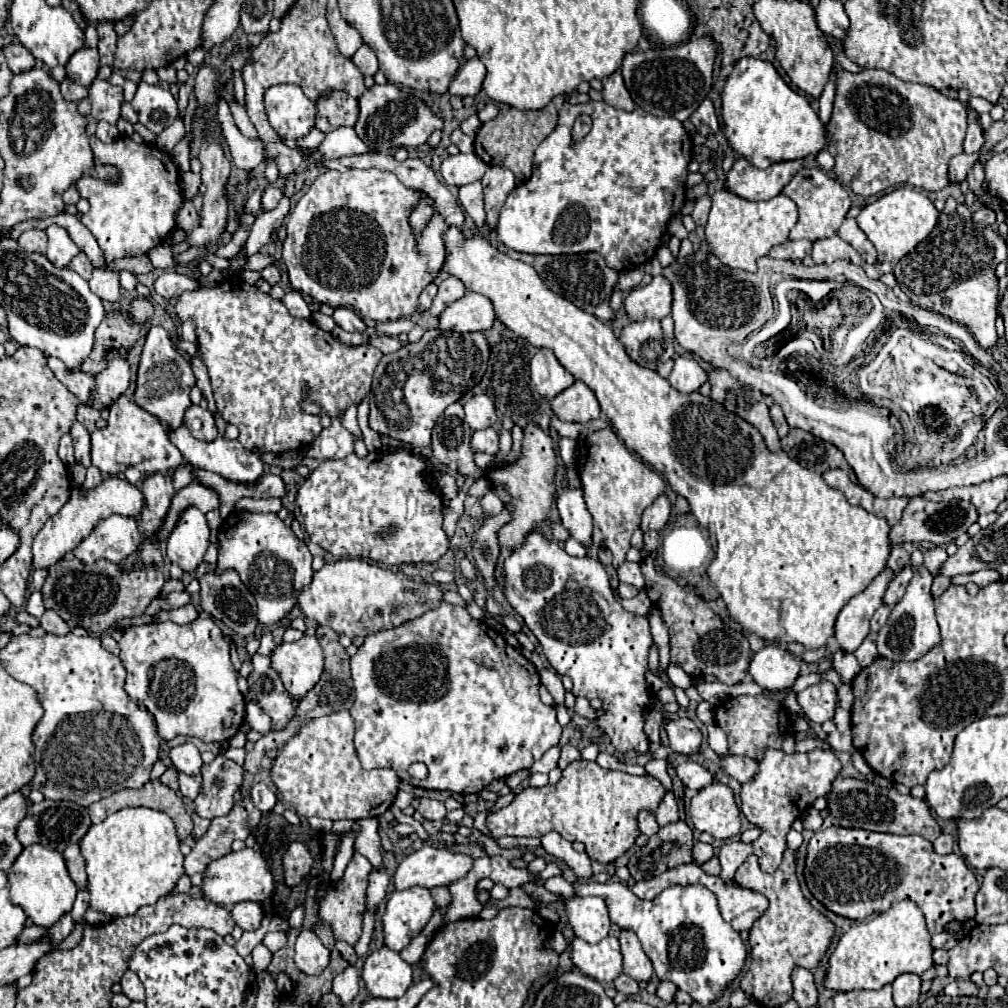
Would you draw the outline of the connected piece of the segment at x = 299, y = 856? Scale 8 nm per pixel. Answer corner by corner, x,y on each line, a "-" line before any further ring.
298,841
290,843
282,861
284,861
284,877
290,887
298,885
304,877
308,877
310,867
312,867
312,857
310,857
306,845
298,843

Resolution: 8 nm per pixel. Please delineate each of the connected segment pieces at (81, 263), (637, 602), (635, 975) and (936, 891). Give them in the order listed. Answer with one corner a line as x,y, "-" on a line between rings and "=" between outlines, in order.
82,251
70,261
68,267
70,267
72,271
76,271
76,273
78,273
82,279
86,279
86,281
92,277
92,269
94,269
92,263
90,263
90,259
88,259
86,253
82,253
=
618,589
614,592
618,601
620,601
620,605
626,609
626,611
630,611
630,613
636,613
636,615
646,615
648,613
648,609
652,607
652,601
648,599
648,595
646,595
646,591
642,589
634,599
622,599
620,595
618,595
=
622,931
620,945
622,945
622,955
624,955
624,973
638,983
640,981
648,983
650,977
654,975
654,967
648,955
644,953
642,945
638,943
638,937
634,935
634,931
=
838,823
814,833
812,841
808,843
804,877
812,895
818,901
822,901
830,911
848,919
862,921
870,917
872,913
882,913
890,909
894,903
900,903
902,899
910,899
922,909
930,933
942,933
944,925
954,919
958,921
974,919
976,915
974,895
978,893
978,887
980,887
974,877
974,871
966,865
966,861
960,855
956,853
938,855
932,843
920,835
902,837
902,835
892,835
892,833
842,827

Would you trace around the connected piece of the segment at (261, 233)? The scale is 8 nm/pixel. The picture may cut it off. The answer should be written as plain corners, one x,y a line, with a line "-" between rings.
284,195
274,211
266,211
262,215
256,215
256,221
254,221
252,229
250,229
250,237
246,241
246,255
254,255
264,245
270,243
272,233
282,225
288,211
290,211
290,199

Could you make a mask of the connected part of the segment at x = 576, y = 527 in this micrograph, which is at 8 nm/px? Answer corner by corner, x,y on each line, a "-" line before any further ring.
564,487
556,505
560,511
562,525
570,531
570,537
574,537
584,547
590,547
592,545
592,521
590,521
592,517
586,509
582,491

